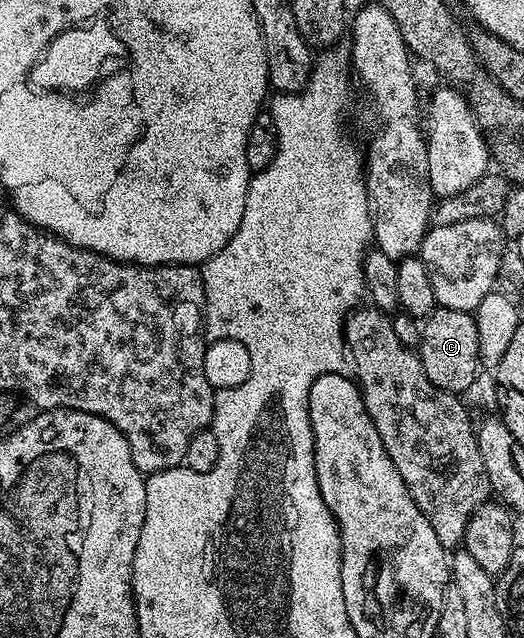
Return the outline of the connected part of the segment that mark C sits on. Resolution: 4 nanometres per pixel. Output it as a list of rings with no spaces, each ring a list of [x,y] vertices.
[[[436,307],[425,318],[422,325],[424,325],[422,328],[422,345],[417,345],[416,351],[422,357],[422,365],[428,374],[428,378],[436,387],[445,392],[453,392],[455,394],[469,393],[470,387],[480,373],[480,338],[477,336],[475,317],[468,312]]]

